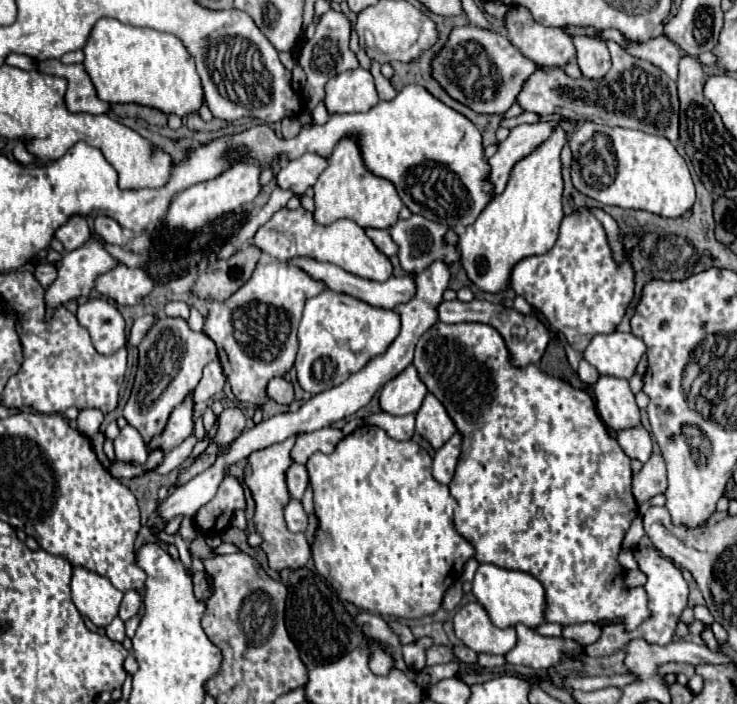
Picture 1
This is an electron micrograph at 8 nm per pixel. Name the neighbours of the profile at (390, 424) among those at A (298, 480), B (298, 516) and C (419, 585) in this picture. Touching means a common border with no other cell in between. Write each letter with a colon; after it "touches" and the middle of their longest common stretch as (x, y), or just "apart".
A: apart
B: apart
C: touches (387, 433)

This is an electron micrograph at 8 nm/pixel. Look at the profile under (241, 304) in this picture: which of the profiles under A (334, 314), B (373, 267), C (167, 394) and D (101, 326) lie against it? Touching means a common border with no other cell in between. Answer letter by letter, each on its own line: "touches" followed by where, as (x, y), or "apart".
A: touches (299, 323)
B: touches (279, 259)
C: touches (213, 342)
D: apart

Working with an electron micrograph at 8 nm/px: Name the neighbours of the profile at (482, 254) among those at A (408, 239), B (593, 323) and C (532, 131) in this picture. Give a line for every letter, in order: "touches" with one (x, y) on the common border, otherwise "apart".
A: touches (459, 251)
B: touches (536, 254)
C: touches (529, 154)

